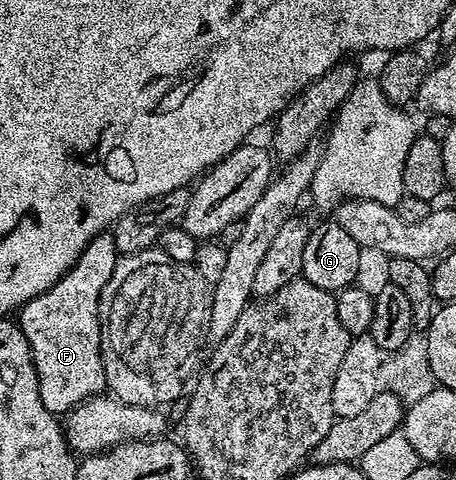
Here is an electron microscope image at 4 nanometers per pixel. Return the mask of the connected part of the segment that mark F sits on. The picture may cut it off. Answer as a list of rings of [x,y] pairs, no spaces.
[[[113,234],[97,235],[52,289],[40,293],[40,297],[32,297],[32,301],[17,312],[16,322],[24,337],[28,337],[32,361],[36,365],[40,401],[44,401],[48,413],[65,417],[75,407],[107,390],[100,349],[98,302],[119,258]]]

